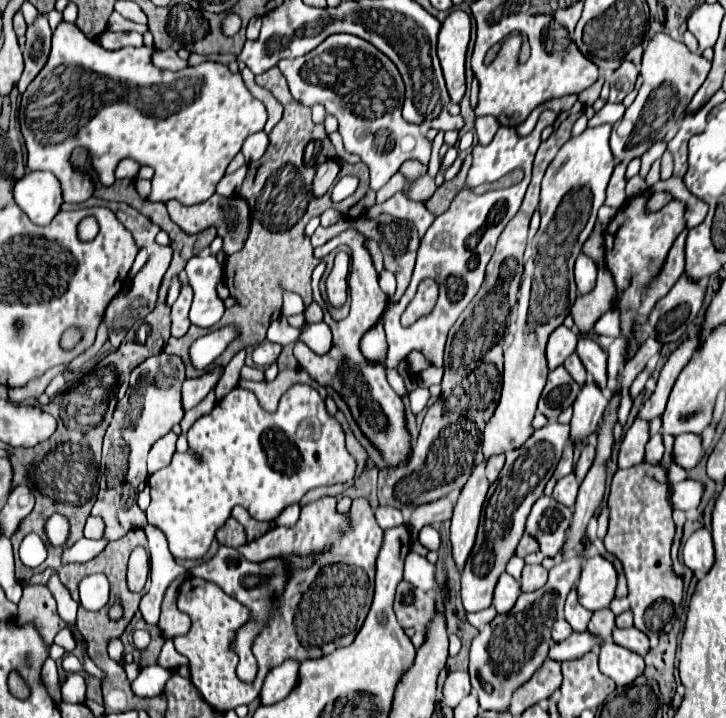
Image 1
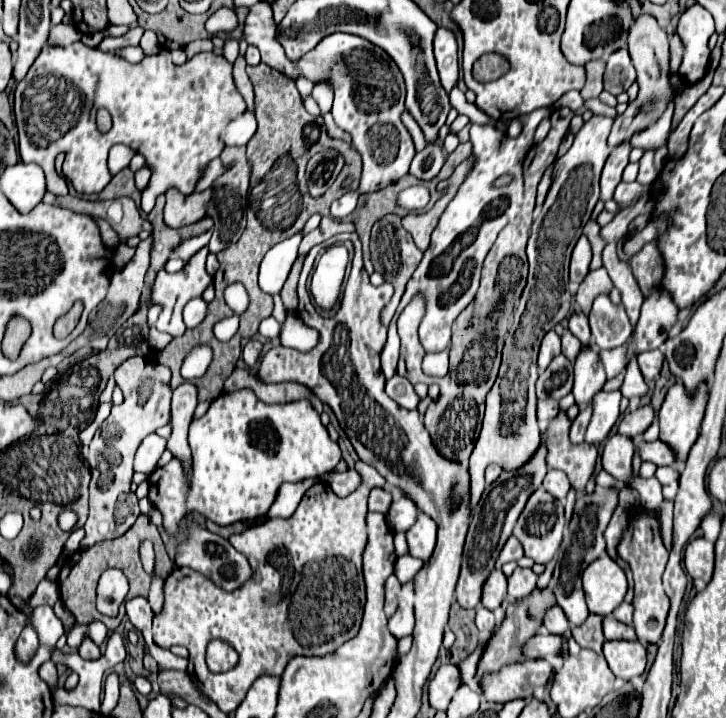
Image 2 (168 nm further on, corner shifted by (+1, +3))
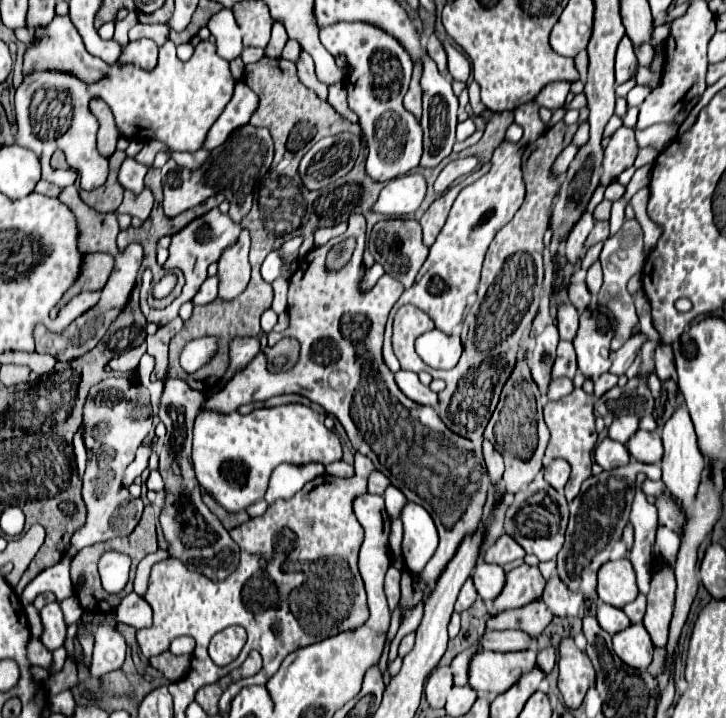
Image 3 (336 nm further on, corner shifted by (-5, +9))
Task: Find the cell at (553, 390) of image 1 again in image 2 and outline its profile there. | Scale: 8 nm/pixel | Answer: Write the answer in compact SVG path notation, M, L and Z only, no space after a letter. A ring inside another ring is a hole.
M564 355L554 357L548 369L538 377L538 383L536 383L538 399L552 397L560 401L564 395L572 391L572 379L574 379L572 361L568 361Z

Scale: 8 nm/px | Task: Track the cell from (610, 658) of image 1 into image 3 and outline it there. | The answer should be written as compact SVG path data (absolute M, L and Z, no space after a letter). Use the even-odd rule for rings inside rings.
M630 625L628 629L616 633L612 637L612 645L614 645L614 653L628 667L634 667L638 671L646 671L646 667L652 661L654 645L644 625Z

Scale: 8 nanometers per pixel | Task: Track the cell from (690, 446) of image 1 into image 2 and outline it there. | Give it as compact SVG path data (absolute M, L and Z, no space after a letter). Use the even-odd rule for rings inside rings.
M652 441L652 443L640 443L638 445L638 453L642 461L650 461L656 467L662 465L674 465L674 457L672 457L672 449L668 449L666 445L662 445L662 441Z

